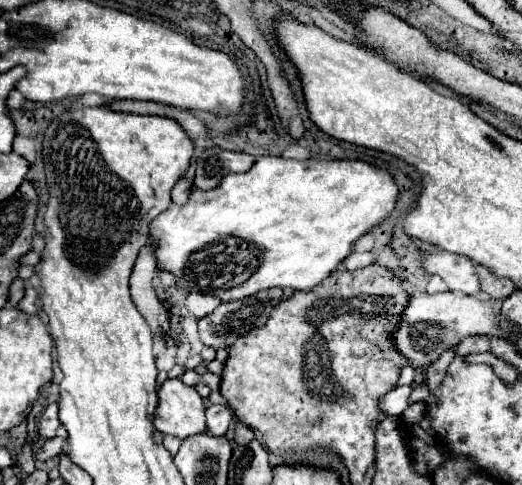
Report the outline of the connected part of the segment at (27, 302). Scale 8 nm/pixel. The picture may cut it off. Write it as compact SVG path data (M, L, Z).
M26 280L26 294L24 294L24 298L18 302L18 308L20 308L22 312L30 314L30 316L36 316L38 310L40 310L40 306L38 306L38 290L36 290L28 280Z

